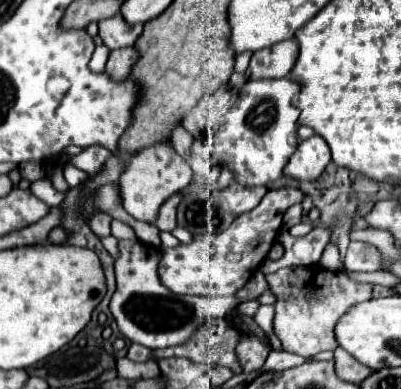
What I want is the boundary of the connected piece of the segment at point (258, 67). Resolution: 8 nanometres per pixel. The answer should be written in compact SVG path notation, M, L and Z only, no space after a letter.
M293 38L277 42L275 46L269 46L267 50L259 50L251 56L245 78L247 80L283 78L293 68L295 58L297 58L297 42Z

